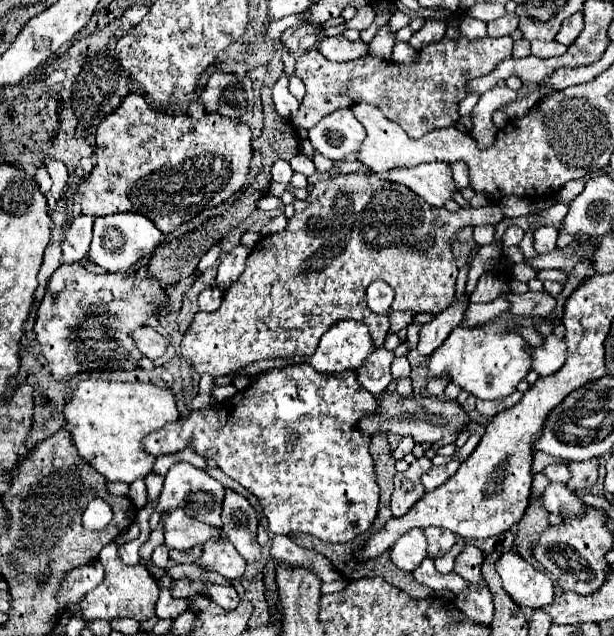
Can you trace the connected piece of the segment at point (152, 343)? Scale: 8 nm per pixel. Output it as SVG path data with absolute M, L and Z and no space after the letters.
M141 327L131 333L135 347L149 359L157 359L165 355L165 339L153 327Z

